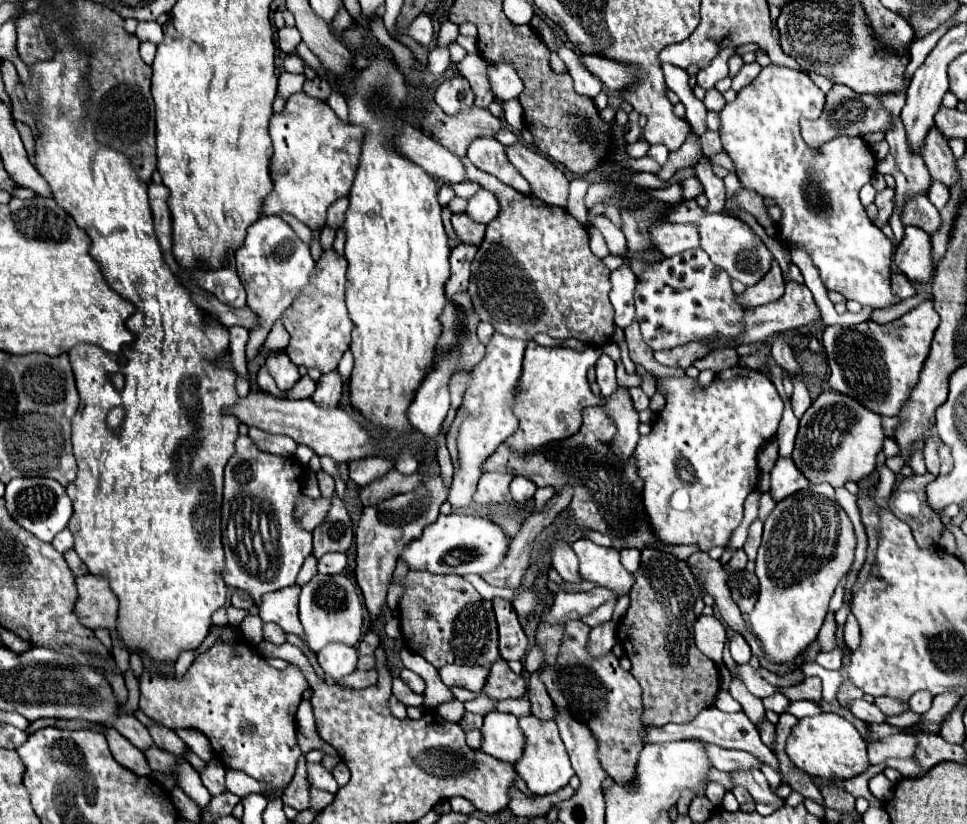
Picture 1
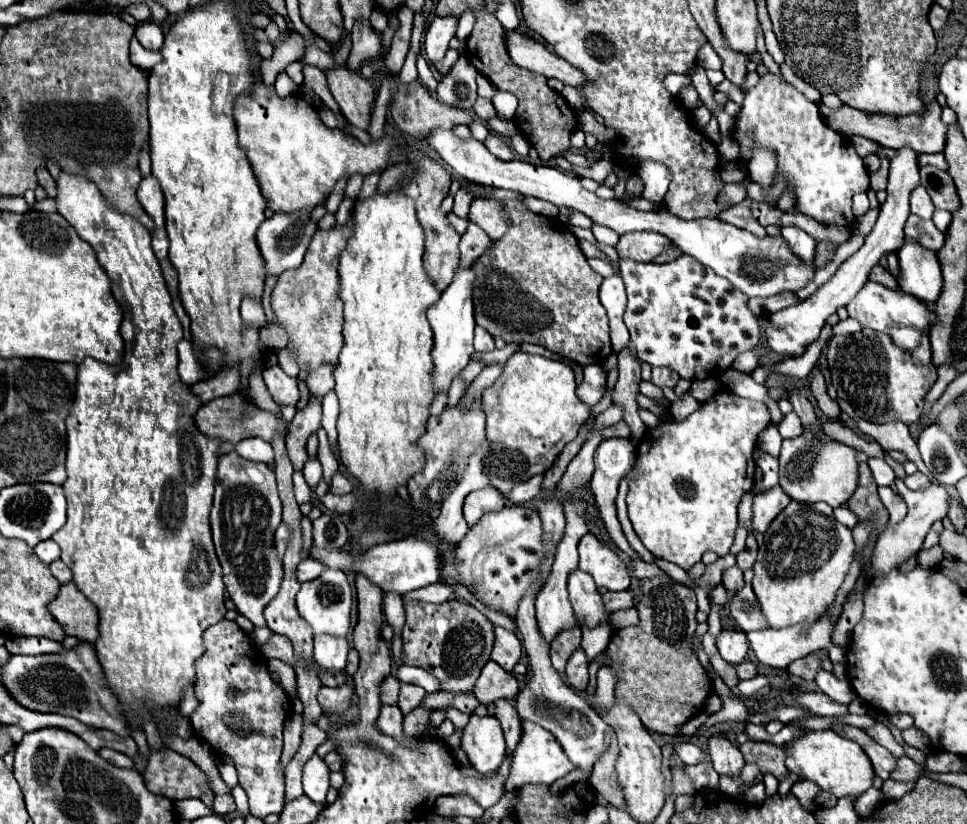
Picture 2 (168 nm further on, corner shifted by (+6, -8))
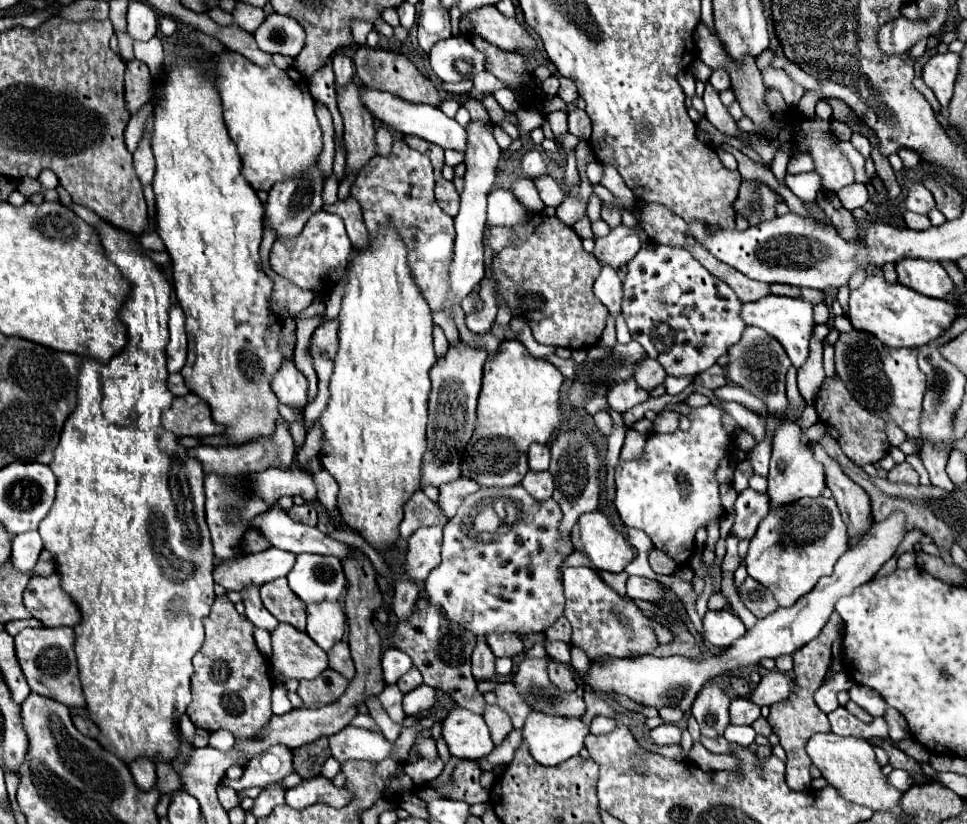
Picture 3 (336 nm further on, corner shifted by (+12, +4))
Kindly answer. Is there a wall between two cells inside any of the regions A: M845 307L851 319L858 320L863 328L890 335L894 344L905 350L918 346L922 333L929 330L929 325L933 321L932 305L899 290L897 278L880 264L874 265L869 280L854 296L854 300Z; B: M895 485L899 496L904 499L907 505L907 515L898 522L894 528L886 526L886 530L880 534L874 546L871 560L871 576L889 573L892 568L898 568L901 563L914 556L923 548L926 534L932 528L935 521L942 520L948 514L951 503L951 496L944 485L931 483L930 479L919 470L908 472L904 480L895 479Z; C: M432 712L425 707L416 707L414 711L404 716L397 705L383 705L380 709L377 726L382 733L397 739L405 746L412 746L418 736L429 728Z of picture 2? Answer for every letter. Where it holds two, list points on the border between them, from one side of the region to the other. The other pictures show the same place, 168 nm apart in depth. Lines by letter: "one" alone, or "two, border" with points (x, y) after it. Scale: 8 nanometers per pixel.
A: two, border (869, 280), (875, 280), (886, 287), (898, 290)
B: two, border (904, 480), (903, 482), (912, 490), (920, 490), (931, 484)
C: two, border (404, 716), (402, 718), (402, 730), (414, 739)

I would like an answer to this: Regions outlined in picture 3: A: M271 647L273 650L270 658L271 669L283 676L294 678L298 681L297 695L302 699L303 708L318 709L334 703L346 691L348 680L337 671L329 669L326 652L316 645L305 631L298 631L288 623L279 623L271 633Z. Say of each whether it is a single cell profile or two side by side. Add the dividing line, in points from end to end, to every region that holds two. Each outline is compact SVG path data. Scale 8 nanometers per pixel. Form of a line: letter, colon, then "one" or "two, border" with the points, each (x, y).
A: two, border (328, 668), (314, 678), (303, 678), (300, 681)

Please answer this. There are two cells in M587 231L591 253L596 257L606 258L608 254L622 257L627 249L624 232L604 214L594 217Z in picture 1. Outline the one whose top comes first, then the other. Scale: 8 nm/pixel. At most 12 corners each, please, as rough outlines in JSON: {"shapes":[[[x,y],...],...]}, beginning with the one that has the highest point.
{"shapes":[[[604,214],[591,226],[600,231],[610,254],[623,256],[627,249],[624,232]],[[593,226],[589,234],[591,253],[606,258],[610,251],[600,231]]]}

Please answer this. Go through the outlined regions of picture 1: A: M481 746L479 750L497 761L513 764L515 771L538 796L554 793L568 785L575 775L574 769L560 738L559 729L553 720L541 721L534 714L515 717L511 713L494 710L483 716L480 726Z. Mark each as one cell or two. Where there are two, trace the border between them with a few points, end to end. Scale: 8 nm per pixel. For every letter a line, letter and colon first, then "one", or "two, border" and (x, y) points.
A: two, border (518, 718), (517, 726), (524, 740), (521, 755), (514, 764)

